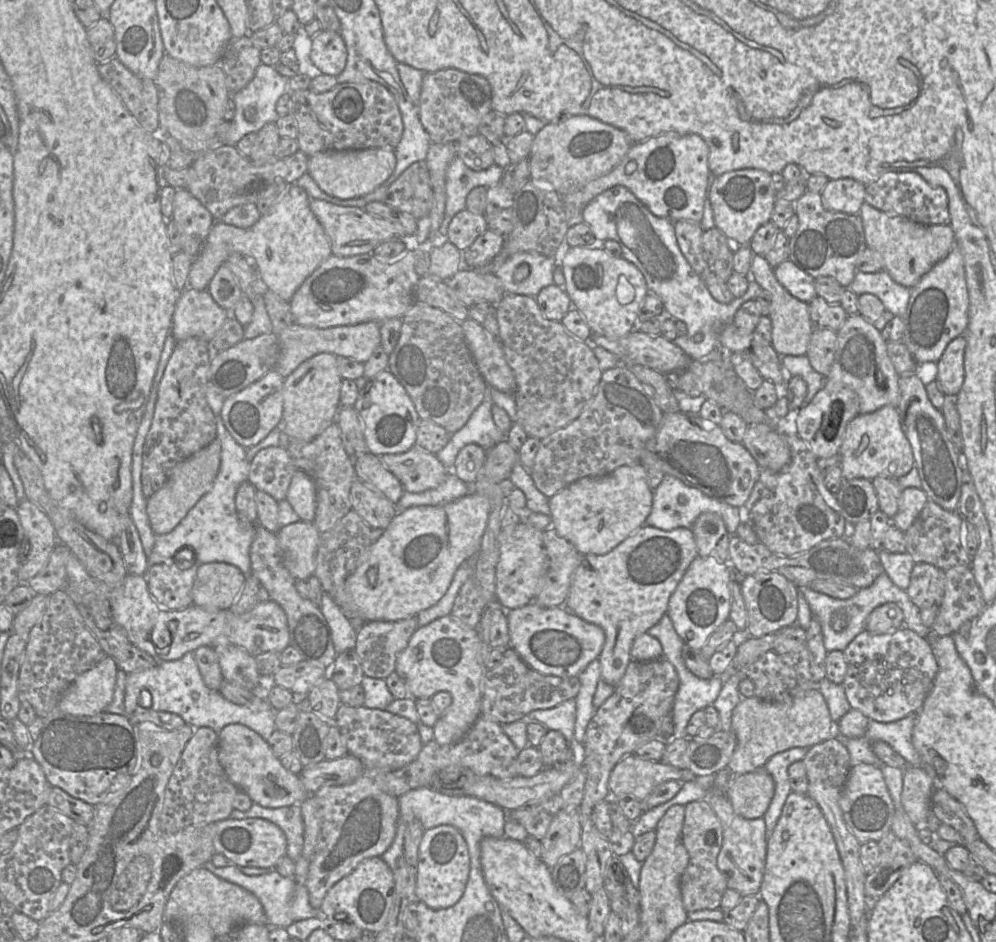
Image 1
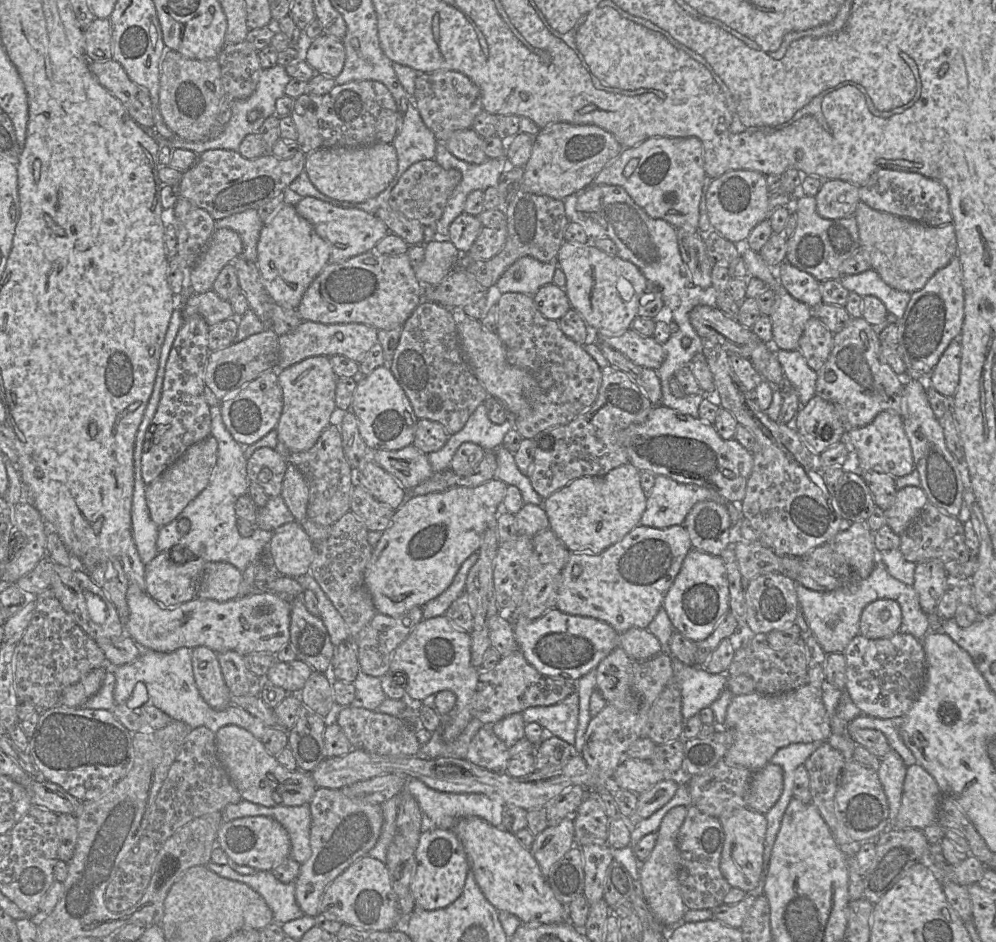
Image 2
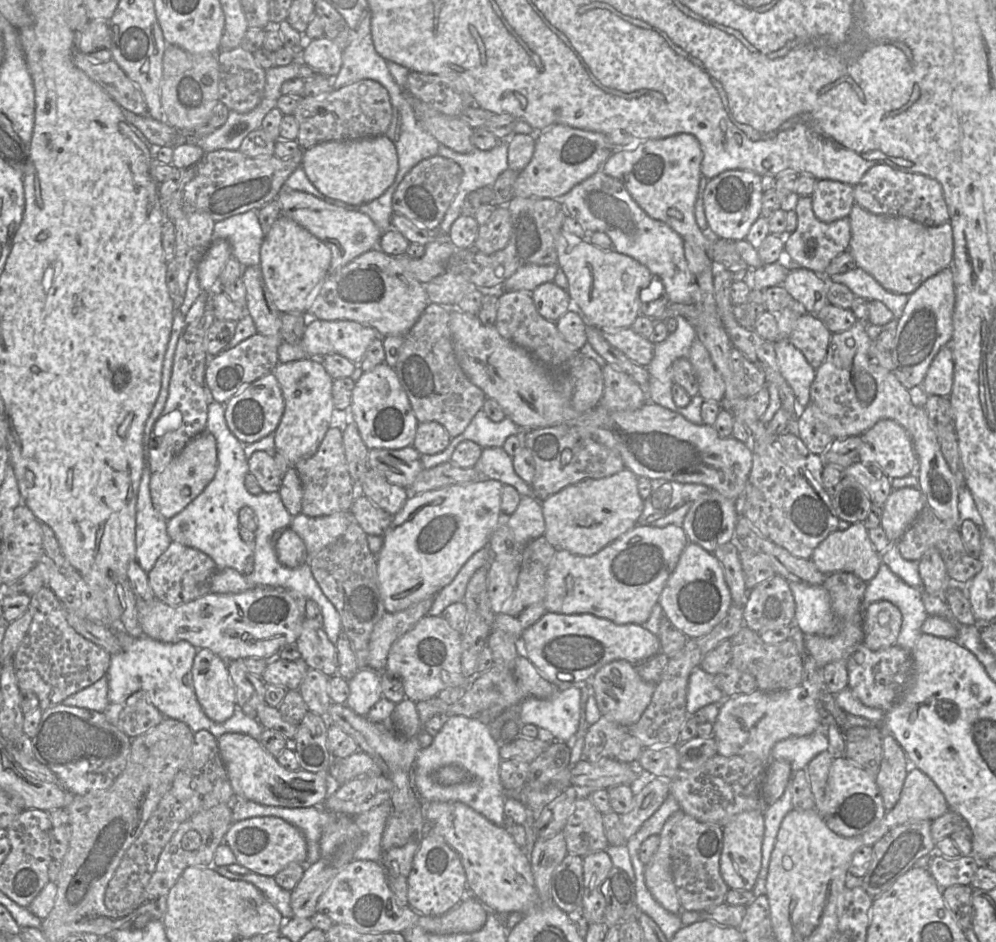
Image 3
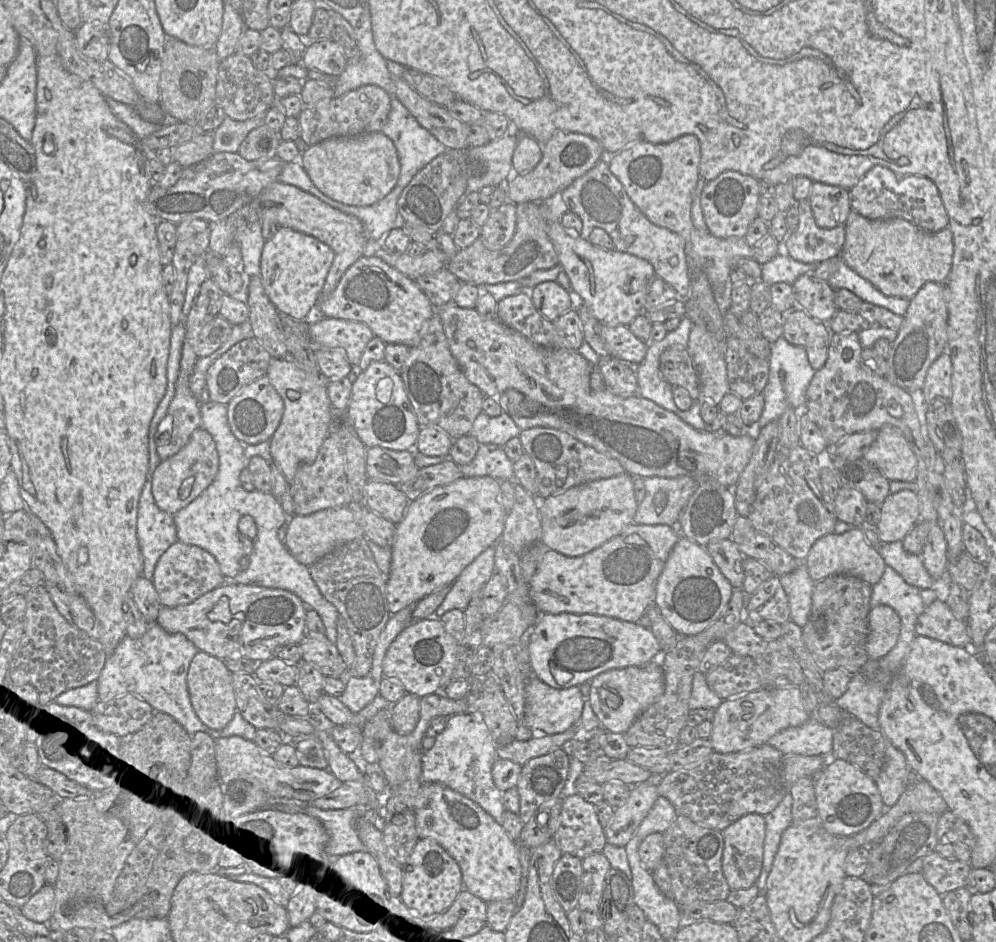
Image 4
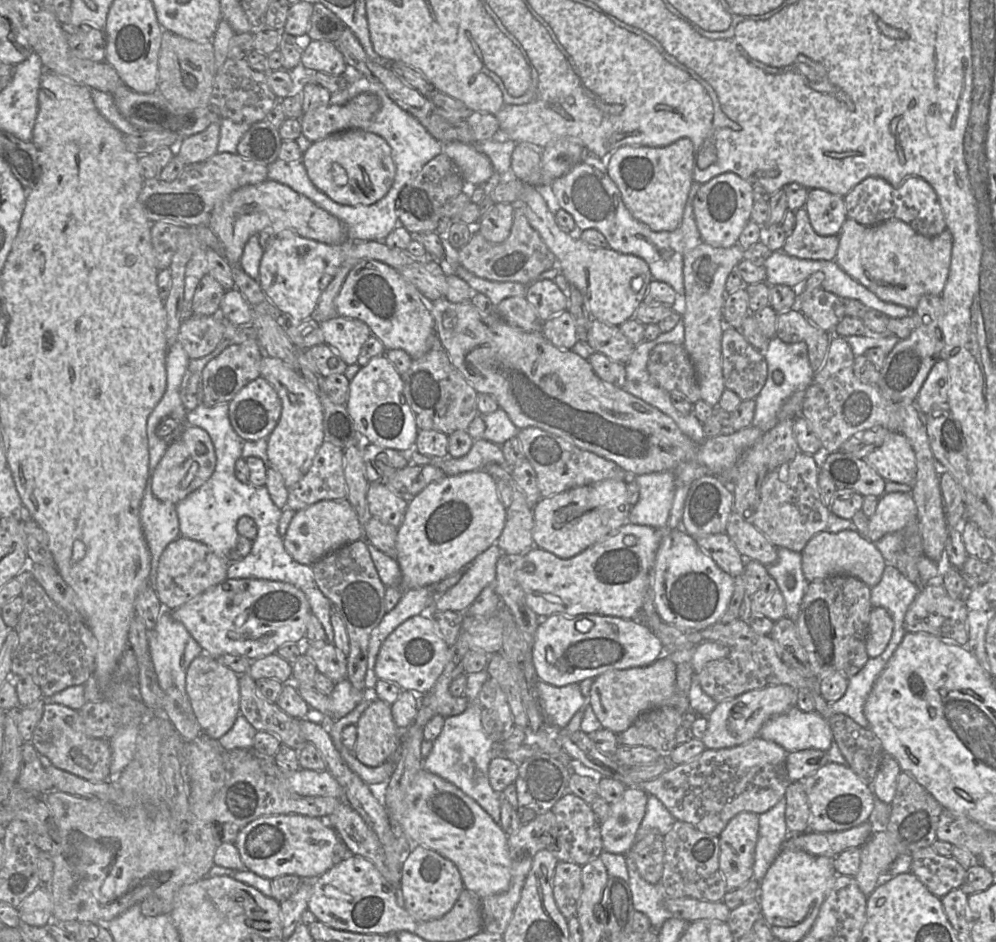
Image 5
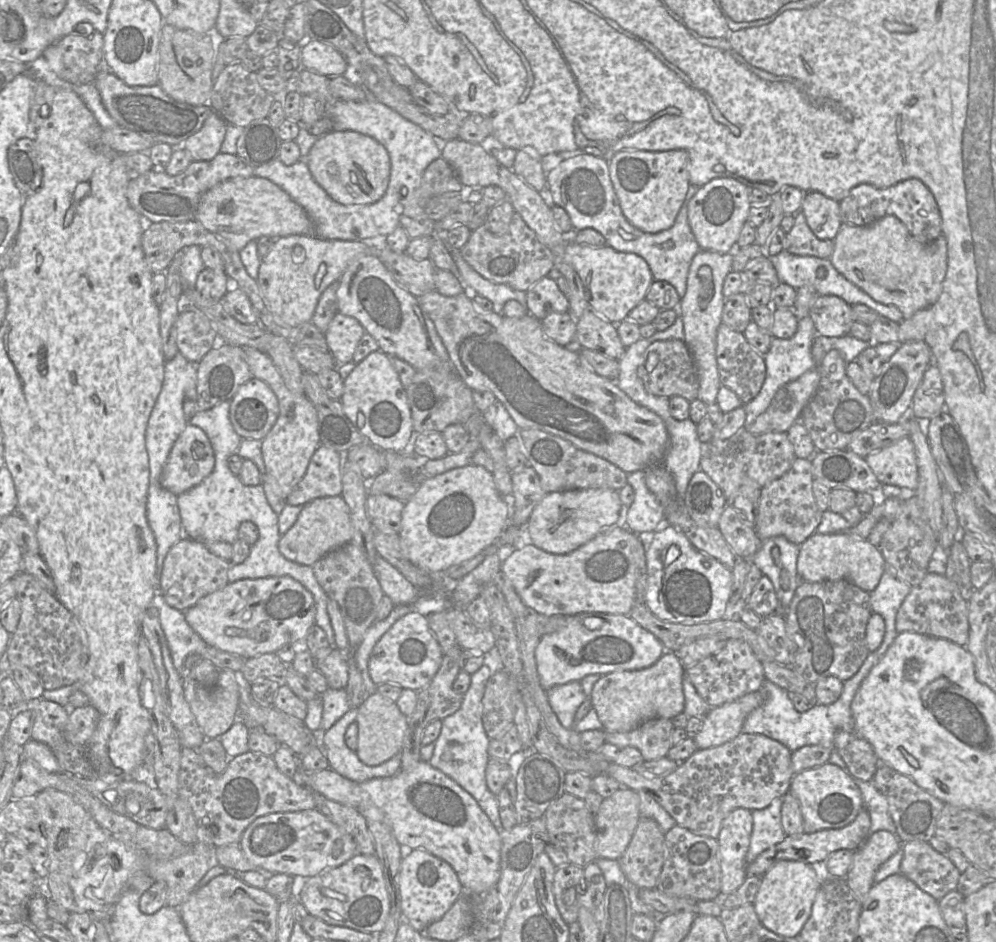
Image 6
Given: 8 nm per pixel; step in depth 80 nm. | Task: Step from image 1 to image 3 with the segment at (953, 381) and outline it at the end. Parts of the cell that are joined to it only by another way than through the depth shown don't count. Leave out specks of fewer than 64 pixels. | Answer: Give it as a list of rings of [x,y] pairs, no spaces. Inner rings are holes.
[[[944,346],[930,364],[921,385],[922,390],[914,392],[916,401],[923,404],[926,396],[930,395],[948,397],[952,391],[953,379],[953,353],[949,346]]]

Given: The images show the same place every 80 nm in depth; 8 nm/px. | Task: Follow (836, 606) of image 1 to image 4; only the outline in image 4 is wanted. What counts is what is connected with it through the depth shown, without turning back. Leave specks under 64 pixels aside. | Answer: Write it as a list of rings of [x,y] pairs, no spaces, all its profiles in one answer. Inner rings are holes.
[[[800,561],[794,571],[780,576],[780,582],[788,597],[790,620],[802,628],[811,610],[815,585],[815,581],[808,573],[805,561]],[[885,566],[880,581],[872,586],[870,607],[872,608],[878,605],[890,606],[897,612],[901,620],[900,634],[897,643],[885,656],[878,660],[881,669],[886,674],[889,674],[889,677],[892,677],[903,664],[916,635],[916,621],[926,607],[920,596],[920,591],[919,588],[906,583],[905,580],[890,566]]]

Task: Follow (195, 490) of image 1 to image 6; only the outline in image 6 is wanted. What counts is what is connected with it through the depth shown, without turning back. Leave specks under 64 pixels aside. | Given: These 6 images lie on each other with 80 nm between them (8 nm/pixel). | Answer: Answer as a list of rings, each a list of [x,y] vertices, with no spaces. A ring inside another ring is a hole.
[[[188,423],[170,451],[160,484],[178,496],[200,484],[213,471],[214,465],[214,451],[207,434]]]

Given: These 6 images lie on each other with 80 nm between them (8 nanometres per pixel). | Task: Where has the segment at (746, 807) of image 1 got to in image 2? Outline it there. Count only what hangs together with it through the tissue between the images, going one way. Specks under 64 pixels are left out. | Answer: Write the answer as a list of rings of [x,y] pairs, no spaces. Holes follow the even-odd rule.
[[[769,762],[754,772],[746,794],[746,807],[766,814],[779,800],[782,791],[783,770]]]

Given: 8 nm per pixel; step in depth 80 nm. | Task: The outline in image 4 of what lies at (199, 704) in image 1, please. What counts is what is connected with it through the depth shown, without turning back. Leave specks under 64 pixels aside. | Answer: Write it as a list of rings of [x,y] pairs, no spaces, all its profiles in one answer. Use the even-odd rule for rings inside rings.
[[[156,623],[150,624],[141,638],[125,636],[108,654],[105,666],[97,679],[99,702],[108,702],[132,694],[150,704],[155,712],[163,712],[173,717],[191,736],[197,732],[205,732],[215,740],[240,736],[254,741],[257,729],[246,721],[238,710],[222,730],[207,727],[196,715],[190,700],[187,675],[197,652],[195,645],[184,635],[169,633]]]

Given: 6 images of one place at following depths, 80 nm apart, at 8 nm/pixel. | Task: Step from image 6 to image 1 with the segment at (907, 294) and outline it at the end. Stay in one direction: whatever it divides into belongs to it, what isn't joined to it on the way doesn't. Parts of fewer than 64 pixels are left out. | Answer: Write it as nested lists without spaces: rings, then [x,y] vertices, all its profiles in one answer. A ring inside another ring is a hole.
[[[866,203],[858,213],[862,219],[867,246],[876,250],[882,258],[883,269],[900,285],[911,289],[931,268],[943,260],[955,246],[955,234],[950,225],[923,225],[906,217],[884,212]]]

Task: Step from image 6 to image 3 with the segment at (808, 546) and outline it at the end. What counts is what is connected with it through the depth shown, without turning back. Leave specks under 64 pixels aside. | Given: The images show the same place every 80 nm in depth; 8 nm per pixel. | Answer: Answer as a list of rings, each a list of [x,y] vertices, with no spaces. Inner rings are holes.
[[[857,522],[844,531],[836,530],[828,535],[813,551],[810,558],[816,567],[825,575],[835,572],[850,572],[868,583],[877,574],[881,561],[881,554],[875,550],[865,522]]]

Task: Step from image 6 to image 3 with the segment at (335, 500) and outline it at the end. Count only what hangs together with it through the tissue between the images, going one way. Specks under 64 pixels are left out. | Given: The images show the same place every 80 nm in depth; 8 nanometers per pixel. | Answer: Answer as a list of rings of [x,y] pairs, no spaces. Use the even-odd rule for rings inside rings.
[[[350,511],[320,517],[300,513],[293,516],[289,527],[303,540],[308,557],[311,558],[341,537],[352,521],[356,520]]]

